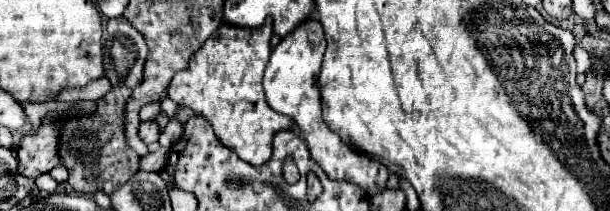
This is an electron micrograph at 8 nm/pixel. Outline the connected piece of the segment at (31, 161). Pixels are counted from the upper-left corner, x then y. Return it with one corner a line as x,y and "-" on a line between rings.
45,119
37,133
31,131
21,139
17,149
19,175
37,179
61,163
57,155
57,127
51,121
53,119

